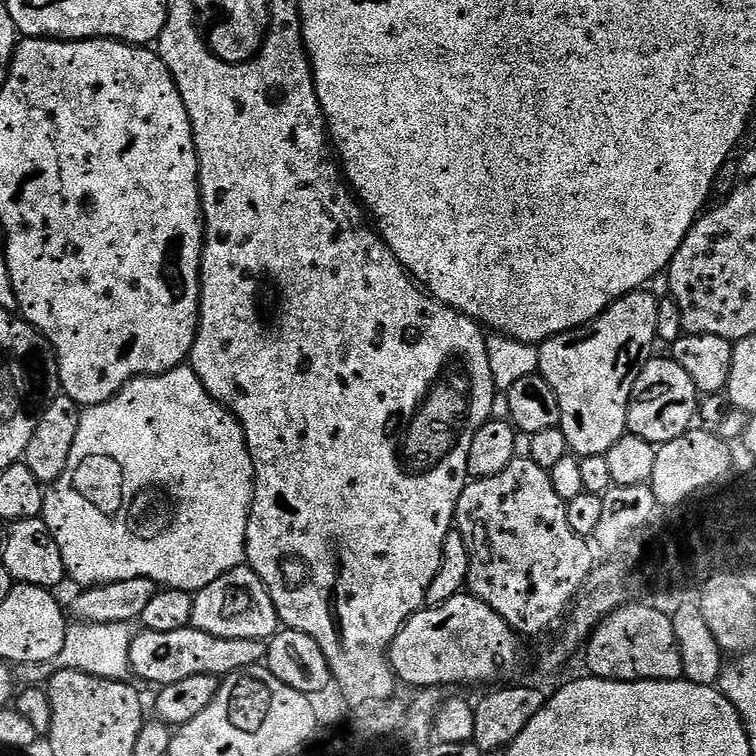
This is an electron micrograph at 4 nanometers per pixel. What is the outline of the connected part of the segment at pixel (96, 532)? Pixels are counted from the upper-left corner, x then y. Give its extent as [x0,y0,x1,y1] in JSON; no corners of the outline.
[44,366,256,593]

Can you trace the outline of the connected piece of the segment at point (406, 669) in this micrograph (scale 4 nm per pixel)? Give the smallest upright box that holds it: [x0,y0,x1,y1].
[388,594,520,689]

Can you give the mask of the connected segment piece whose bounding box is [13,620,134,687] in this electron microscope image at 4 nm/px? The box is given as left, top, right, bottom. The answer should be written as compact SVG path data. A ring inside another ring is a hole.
M69 623L65 645L61 653L48 663L17 664L13 667L13 677L19 685L25 687L41 687L47 685L50 677L62 669L78 670L94 677L107 680L127 681L131 677L129 666L130 646L134 635L131 625L124 623Z

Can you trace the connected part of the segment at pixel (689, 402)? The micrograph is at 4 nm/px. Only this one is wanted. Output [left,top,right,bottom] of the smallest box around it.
[628,358,698,446]

